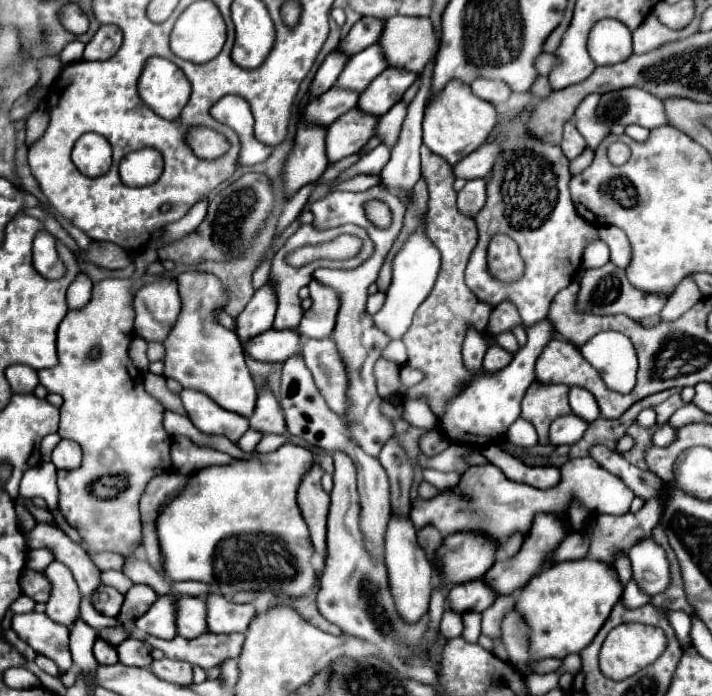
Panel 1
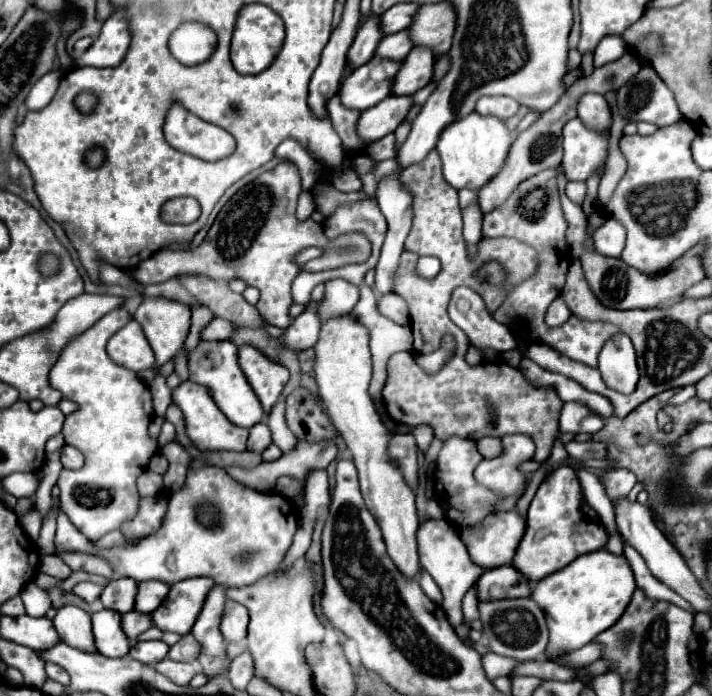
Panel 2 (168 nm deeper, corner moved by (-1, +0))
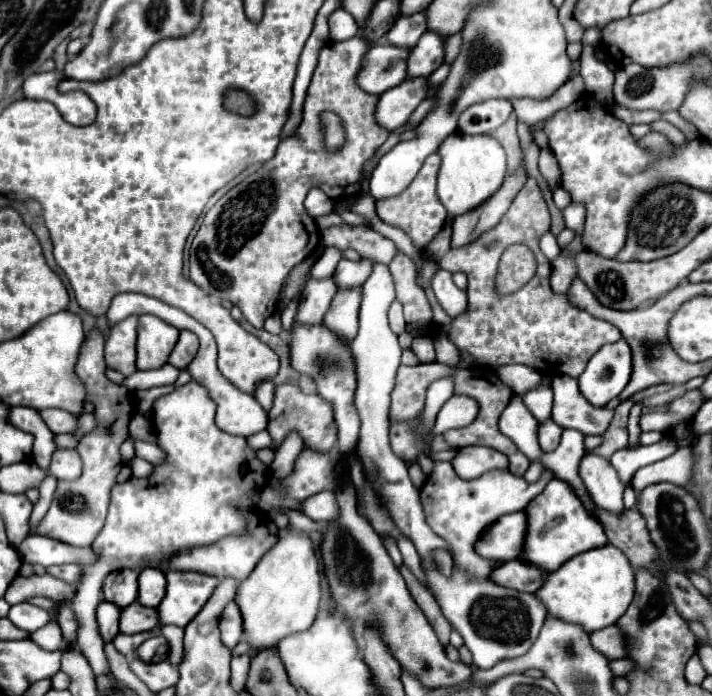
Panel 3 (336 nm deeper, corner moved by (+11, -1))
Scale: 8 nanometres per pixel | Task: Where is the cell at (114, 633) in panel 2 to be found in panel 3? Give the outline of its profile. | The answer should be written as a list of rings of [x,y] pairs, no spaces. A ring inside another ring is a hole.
[[[102,602],[96,610],[96,618],[98,618],[98,628],[104,640],[114,640],[114,636],[118,634],[118,620],[120,620],[120,608],[112,606],[112,602]]]

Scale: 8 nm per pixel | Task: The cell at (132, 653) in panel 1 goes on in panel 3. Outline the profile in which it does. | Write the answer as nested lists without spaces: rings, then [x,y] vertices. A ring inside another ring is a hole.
[[[152,636],[150,640],[146,640],[136,654],[140,654],[140,658],[144,662],[160,662],[168,658],[168,642],[164,636]]]

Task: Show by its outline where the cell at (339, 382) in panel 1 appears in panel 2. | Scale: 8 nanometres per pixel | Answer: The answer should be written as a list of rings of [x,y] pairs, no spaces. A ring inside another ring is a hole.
[[[350,315],[340,319],[330,319],[322,323],[320,337],[314,345],[314,377],[318,385],[318,395],[346,441],[348,449],[354,455],[354,463],[360,477],[360,491],[366,501],[368,511],[374,515],[388,555],[394,565],[402,571],[404,577],[414,579],[420,575],[422,567],[418,563],[418,549],[416,549],[416,529],[418,529],[418,513],[416,513],[416,493],[406,485],[400,469],[388,459],[386,445],[390,433],[382,425],[372,399],[368,397],[368,383],[372,375],[370,363],[370,349],[368,349],[368,331],[356,323]]]

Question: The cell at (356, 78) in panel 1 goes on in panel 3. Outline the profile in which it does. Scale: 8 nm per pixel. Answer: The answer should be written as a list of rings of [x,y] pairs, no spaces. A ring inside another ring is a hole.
[[[416,12],[410,16],[400,16],[396,20],[396,24],[392,26],[392,30],[386,34],[386,42],[394,44],[394,46],[404,46],[404,48],[412,48],[416,46],[416,42],[420,40],[420,36],[428,30],[426,26],[426,18],[424,12]]]

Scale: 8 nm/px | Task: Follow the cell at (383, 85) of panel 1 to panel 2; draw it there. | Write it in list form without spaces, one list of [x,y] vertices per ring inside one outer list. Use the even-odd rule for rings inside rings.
[[[412,49],[408,57],[402,61],[400,71],[392,79],[390,95],[396,95],[396,97],[412,95],[424,85],[428,85],[434,61],[436,59],[430,53],[430,49]]]

